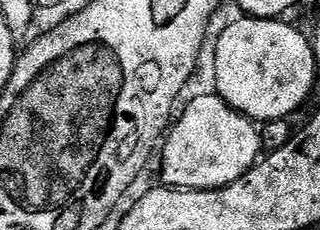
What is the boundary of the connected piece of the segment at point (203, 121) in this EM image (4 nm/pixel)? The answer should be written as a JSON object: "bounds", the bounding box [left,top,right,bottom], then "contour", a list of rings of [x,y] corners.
{"bounds":[161,92,263,190],"contour":[[[210,92],[211,94],[199,94],[181,113],[174,119],[173,125],[170,127],[169,133],[166,135],[165,141],[161,146],[161,154],[163,150],[163,178],[162,185],[172,186],[174,190],[220,190],[223,186],[233,184],[241,176],[245,176],[245,172],[249,172],[260,161],[261,151],[263,150],[263,135],[260,127],[256,125],[252,119],[245,117],[241,112],[237,112],[228,104],[224,98],[220,98],[218,93]]]}

